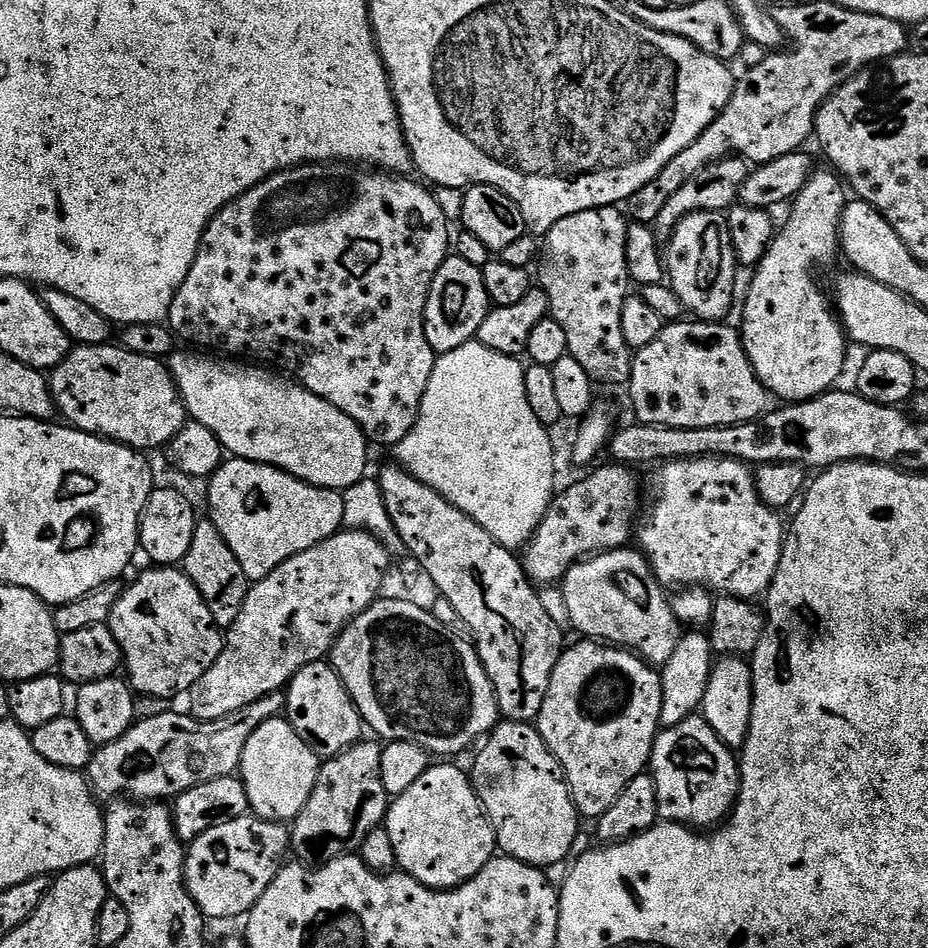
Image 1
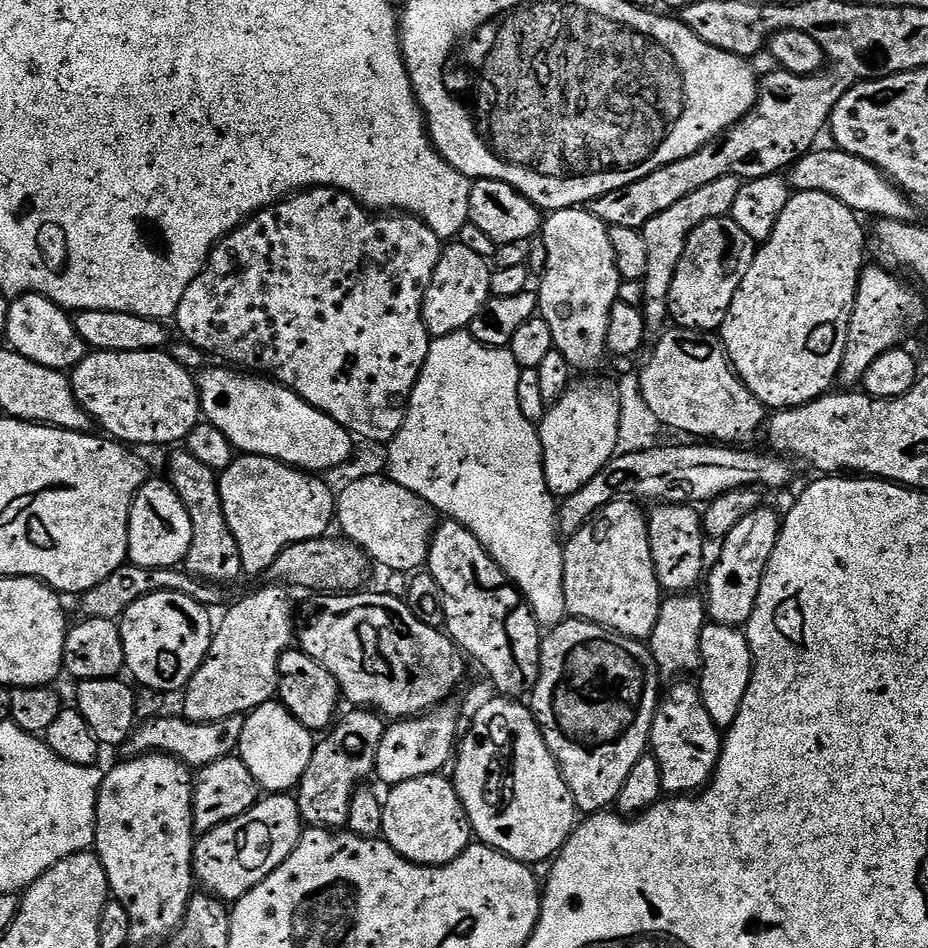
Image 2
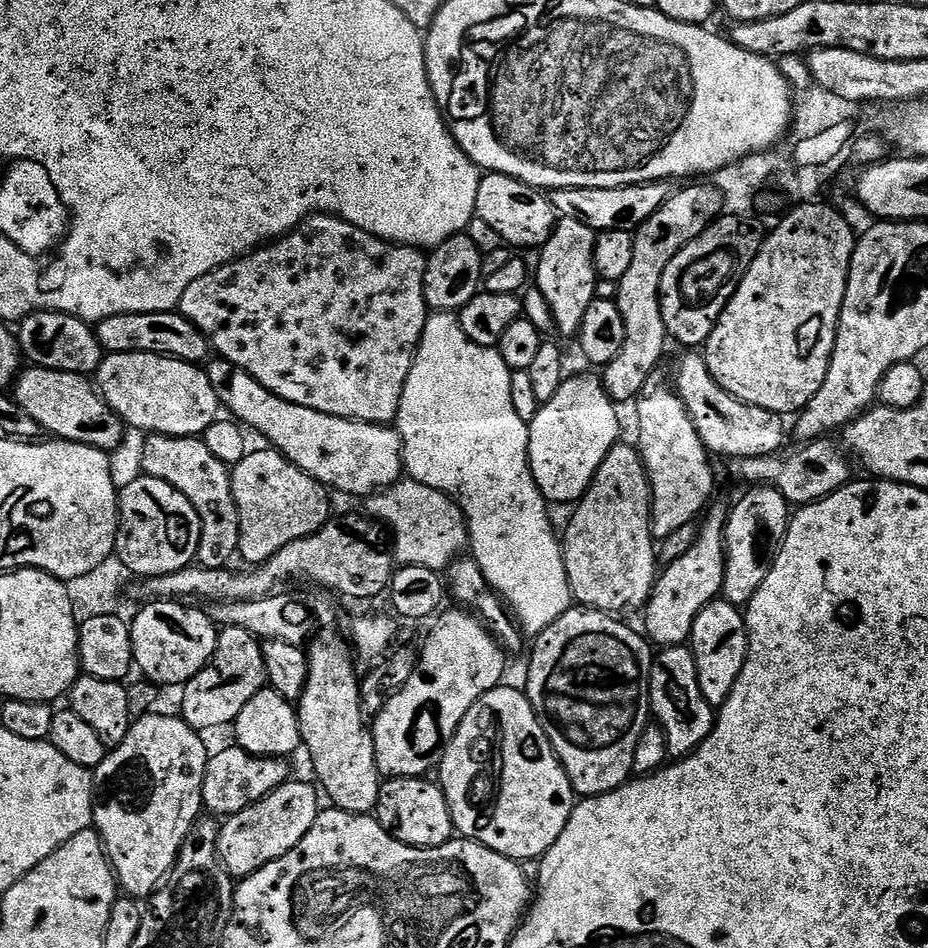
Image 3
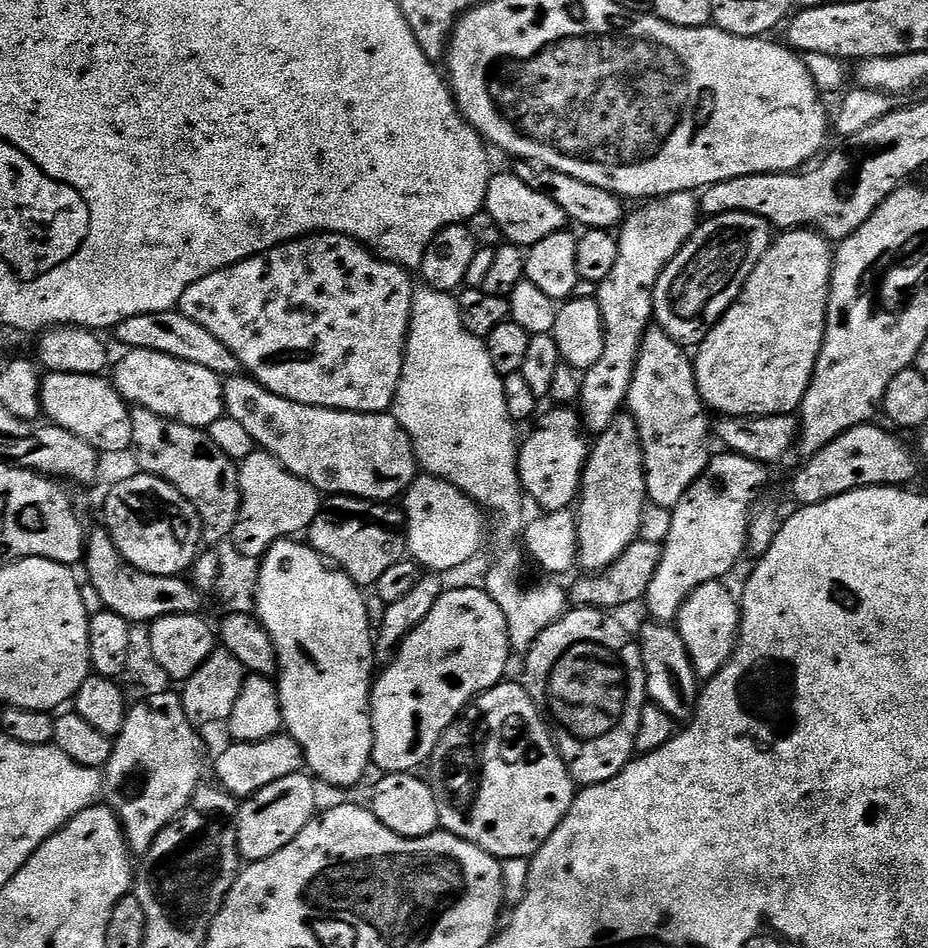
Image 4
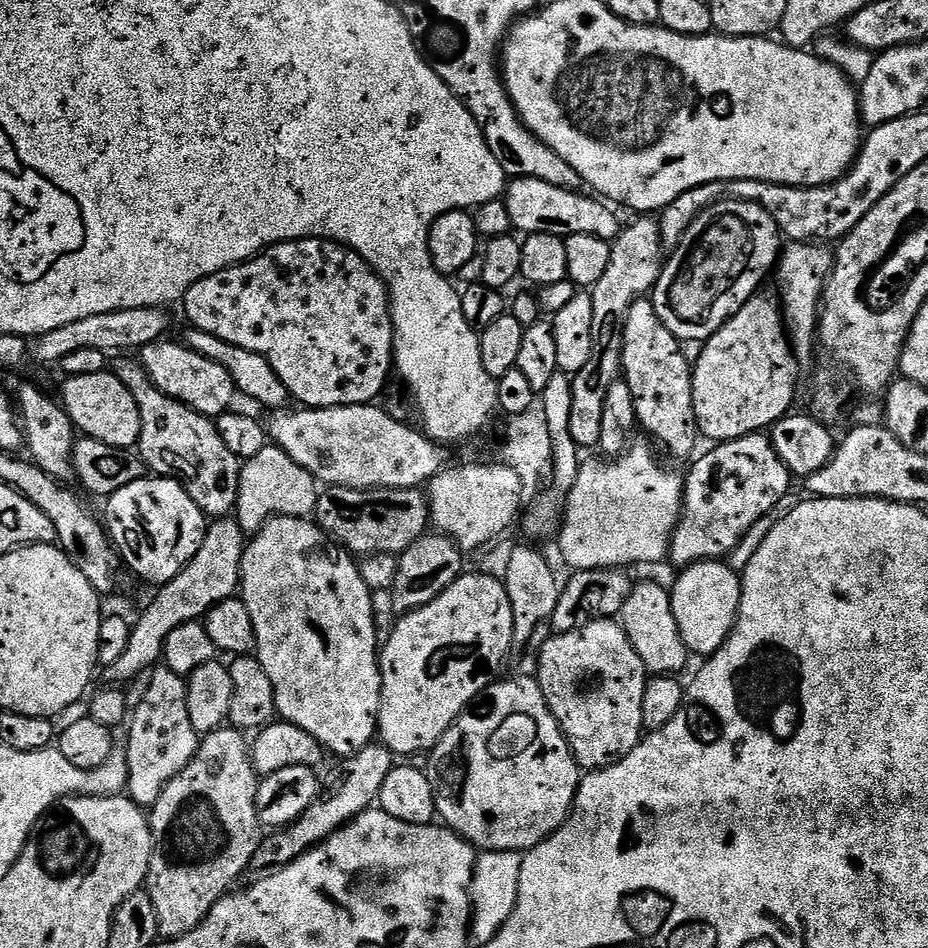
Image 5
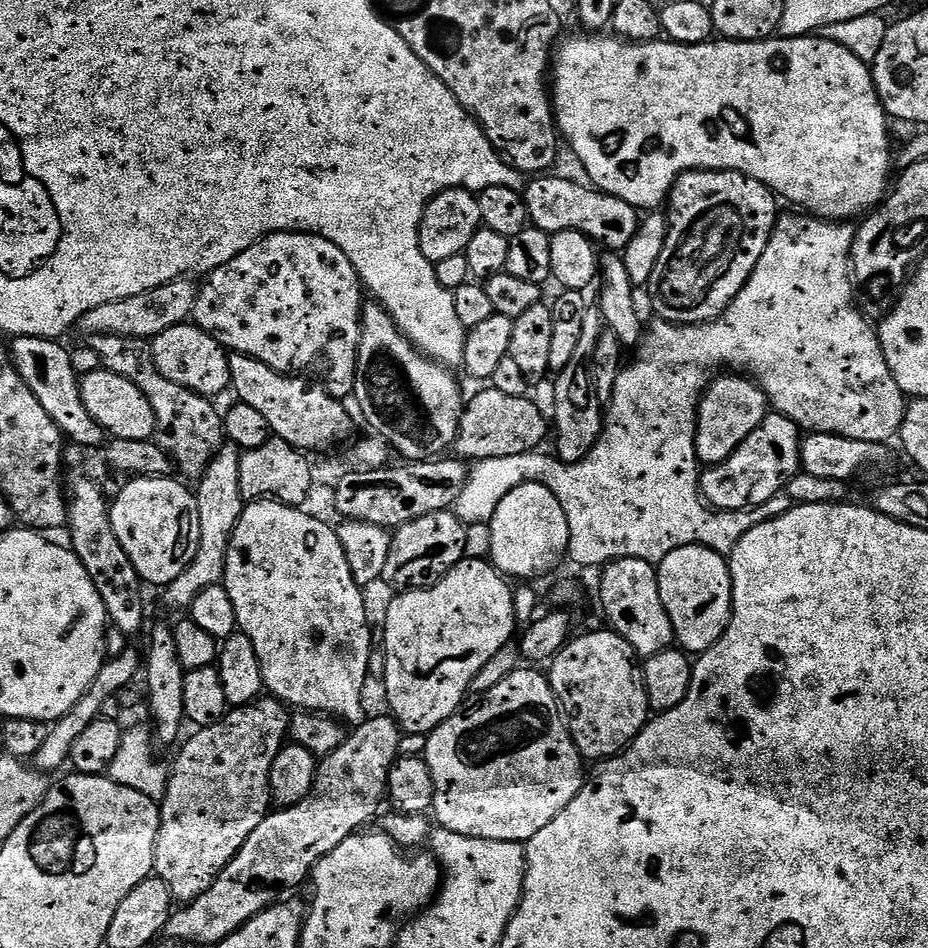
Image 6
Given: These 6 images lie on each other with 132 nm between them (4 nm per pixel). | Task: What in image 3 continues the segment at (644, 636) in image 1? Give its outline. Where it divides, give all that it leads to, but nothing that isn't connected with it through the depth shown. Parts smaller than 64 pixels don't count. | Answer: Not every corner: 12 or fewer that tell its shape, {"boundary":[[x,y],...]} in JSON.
{"boundary":[[616,443],[562,532],[573,601],[643,609],[652,484]]}

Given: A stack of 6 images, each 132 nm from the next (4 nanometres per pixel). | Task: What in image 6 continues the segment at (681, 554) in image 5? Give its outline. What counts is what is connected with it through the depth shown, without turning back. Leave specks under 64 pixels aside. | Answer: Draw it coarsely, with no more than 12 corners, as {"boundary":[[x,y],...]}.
{"boundary":[[769,414],[703,469],[700,495],[742,512],[801,471],[802,430]]}

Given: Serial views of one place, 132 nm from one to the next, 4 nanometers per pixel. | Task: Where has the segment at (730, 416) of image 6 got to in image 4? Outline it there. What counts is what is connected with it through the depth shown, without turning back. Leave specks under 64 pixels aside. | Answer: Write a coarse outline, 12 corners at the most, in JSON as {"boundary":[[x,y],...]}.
{"boundary":[[784,230],[695,349],[705,409],[795,413],[833,241]]}

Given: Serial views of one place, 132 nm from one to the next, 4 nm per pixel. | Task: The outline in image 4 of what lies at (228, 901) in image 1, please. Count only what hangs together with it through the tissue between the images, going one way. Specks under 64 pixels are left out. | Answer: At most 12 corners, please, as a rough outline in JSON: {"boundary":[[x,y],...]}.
{"boundary":[[317,781],[270,782],[236,813],[245,861],[278,854],[317,815]]}

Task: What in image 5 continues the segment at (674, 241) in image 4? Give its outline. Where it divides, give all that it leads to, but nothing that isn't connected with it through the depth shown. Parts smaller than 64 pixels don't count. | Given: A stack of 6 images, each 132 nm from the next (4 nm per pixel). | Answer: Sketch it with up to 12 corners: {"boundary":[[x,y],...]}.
{"boundary":[[636,218],[611,241],[590,289],[594,347],[571,377],[570,435],[602,434],[606,390],[622,376],[626,314],[655,288],[660,222]]}

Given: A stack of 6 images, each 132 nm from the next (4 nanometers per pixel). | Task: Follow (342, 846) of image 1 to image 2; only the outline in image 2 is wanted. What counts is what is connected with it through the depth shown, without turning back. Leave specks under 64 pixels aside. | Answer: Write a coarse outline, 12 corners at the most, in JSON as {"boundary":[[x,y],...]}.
{"boundary":[[352,706],[294,792],[308,828],[343,829],[376,770],[385,717]]}

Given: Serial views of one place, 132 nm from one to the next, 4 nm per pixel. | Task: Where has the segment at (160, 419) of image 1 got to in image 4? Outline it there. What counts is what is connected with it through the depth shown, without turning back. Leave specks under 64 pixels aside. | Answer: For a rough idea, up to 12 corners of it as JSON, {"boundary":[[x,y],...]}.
{"boundary":[[134,348],[114,364],[129,405],[205,430],[226,415],[224,380]]}

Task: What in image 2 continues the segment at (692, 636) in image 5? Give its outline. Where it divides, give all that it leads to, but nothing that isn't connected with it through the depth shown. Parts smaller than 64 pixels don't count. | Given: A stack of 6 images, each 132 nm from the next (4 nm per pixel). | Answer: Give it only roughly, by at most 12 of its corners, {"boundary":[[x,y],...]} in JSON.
{"boundary":[[705,623],[698,687],[717,728],[738,718],[752,677],[740,628]]}

